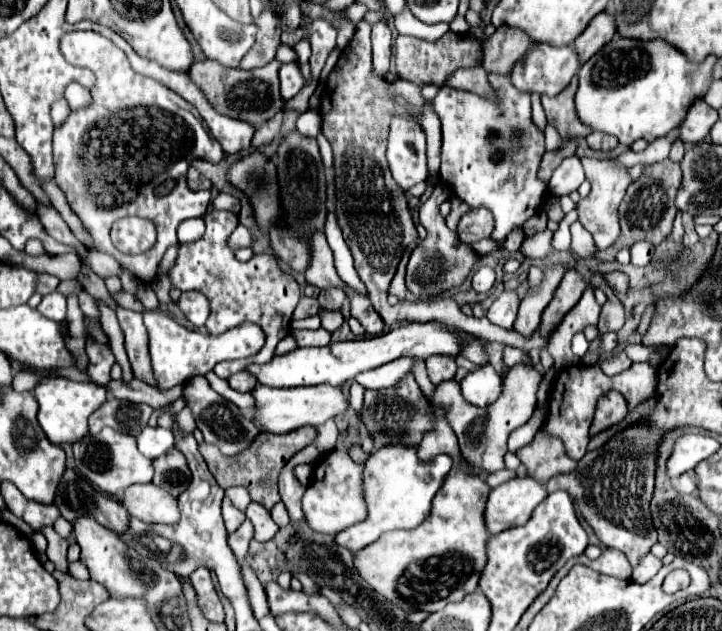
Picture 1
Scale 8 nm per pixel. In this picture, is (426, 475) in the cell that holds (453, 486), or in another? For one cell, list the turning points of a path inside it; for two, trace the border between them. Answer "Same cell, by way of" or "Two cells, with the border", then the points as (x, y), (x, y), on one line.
Two cells, with the border (426, 518), (429, 515), (436, 493), (442, 488), (445, 478), (453, 467), (453, 457), (448, 454), (441, 454), (425, 463), (419, 460), (417, 447)

